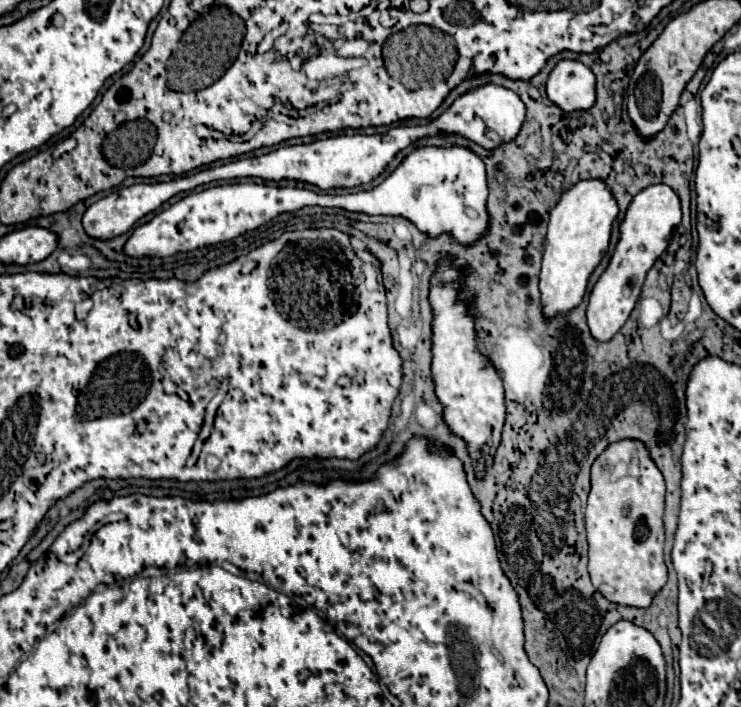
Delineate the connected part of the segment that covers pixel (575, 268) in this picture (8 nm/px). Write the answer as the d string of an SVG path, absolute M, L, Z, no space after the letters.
M581 180L561 196L559 204L551 212L539 282L543 314L547 318L559 312L569 312L581 304L587 280L609 248L611 226L617 214L617 202L601 180Z

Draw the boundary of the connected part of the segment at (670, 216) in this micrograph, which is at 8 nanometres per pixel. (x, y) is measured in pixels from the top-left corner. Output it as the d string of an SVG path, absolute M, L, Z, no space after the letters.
M665 184L649 186L631 200L627 214L619 224L619 242L609 260L609 266L595 282L589 294L587 324L597 340L601 342L611 340L617 334L617 330L627 322L631 310L639 300L639 292L647 272L651 270L655 260L663 254L663 250L669 246L671 234L677 224L681 224L681 202L679 196L669 186Z

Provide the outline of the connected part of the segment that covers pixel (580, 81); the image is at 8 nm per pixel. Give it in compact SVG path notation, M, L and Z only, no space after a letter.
M561 60L547 80L547 96L563 112L589 110L595 104L595 74L577 60Z

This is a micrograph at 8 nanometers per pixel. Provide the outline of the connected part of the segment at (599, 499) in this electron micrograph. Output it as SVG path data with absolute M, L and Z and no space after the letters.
M625 438L609 444L591 466L591 492L585 512L589 540L589 574L593 586L611 602L635 608L647 608L653 594L667 582L667 566L663 560L663 510L665 510L665 480L653 464L649 450L641 440Z

